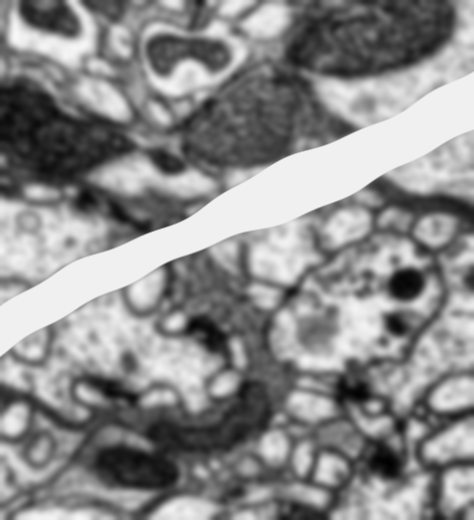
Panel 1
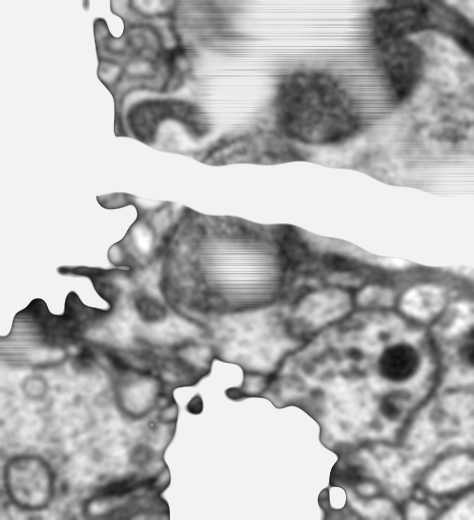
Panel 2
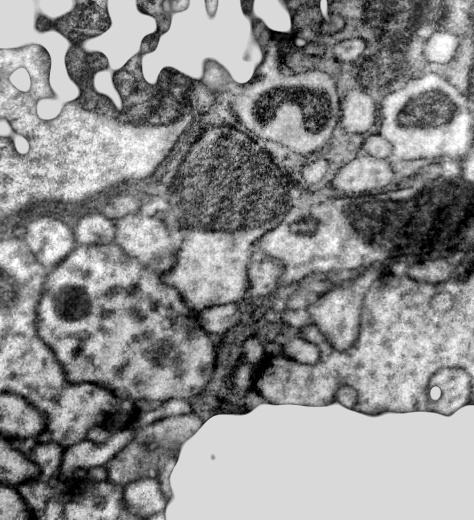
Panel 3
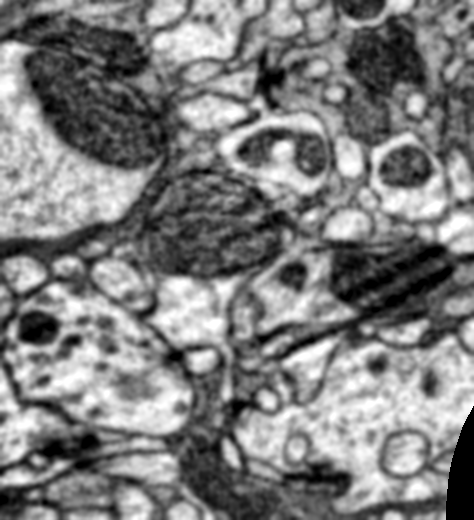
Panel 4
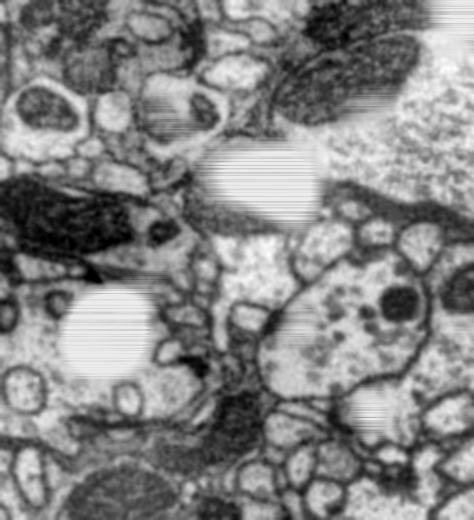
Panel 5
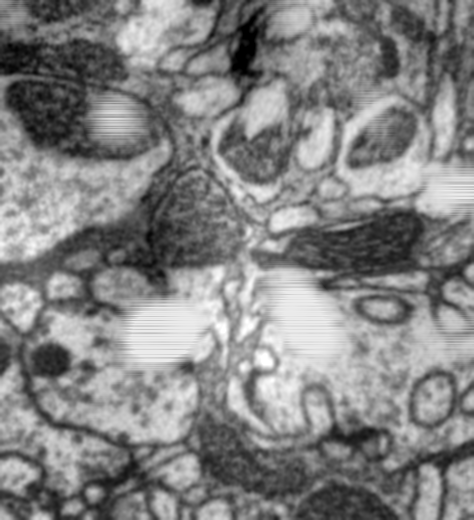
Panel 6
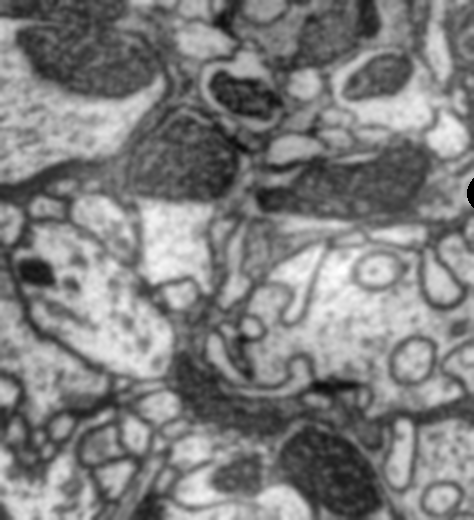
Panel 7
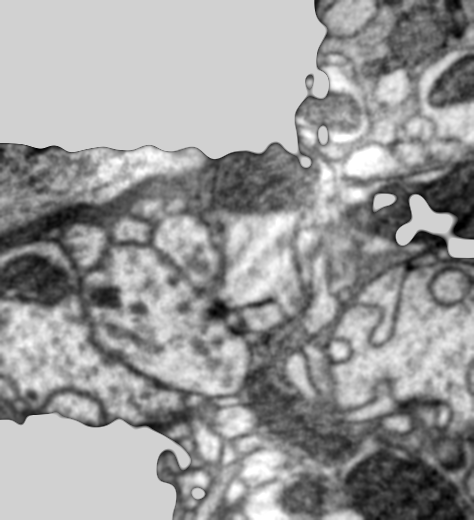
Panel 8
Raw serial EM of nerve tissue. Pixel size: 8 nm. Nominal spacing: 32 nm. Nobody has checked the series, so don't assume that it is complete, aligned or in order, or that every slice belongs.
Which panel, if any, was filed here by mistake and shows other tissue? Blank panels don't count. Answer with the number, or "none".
none

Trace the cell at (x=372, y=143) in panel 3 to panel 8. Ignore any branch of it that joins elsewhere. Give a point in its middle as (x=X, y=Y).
(x=420, y=129)

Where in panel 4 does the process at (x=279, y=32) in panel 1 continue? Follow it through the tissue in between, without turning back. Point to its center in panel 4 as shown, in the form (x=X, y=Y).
(x=206, y=113)

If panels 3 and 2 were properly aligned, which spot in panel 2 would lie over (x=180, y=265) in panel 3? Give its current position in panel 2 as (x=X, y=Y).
(x=281, y=336)

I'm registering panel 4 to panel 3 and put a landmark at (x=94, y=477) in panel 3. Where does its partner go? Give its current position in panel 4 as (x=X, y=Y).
(x=26, y=499)

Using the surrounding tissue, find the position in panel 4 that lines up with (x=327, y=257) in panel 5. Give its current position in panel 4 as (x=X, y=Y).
(x=118, y=293)

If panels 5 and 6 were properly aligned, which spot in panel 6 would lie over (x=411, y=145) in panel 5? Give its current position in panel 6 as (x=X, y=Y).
(x=16, y=198)

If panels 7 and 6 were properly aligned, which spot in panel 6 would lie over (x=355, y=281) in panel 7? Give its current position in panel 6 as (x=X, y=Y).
(x=359, y=315)

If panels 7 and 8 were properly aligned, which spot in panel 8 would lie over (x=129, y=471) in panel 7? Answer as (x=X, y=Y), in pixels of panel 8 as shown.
(x=203, y=482)

